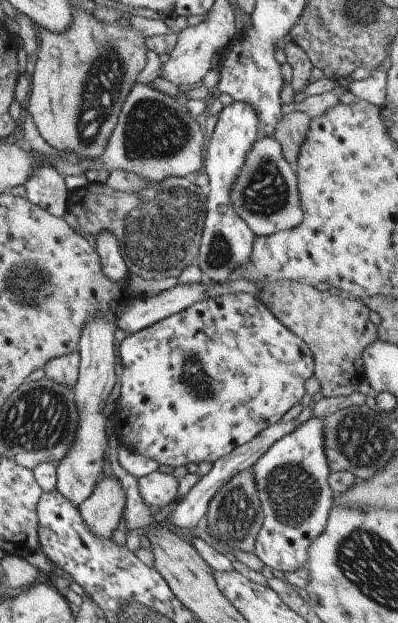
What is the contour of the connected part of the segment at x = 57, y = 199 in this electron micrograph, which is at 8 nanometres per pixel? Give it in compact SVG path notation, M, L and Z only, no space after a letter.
M42 165L24 183L26 199L54 215L64 218L68 209L68 191L64 176L53 165Z

